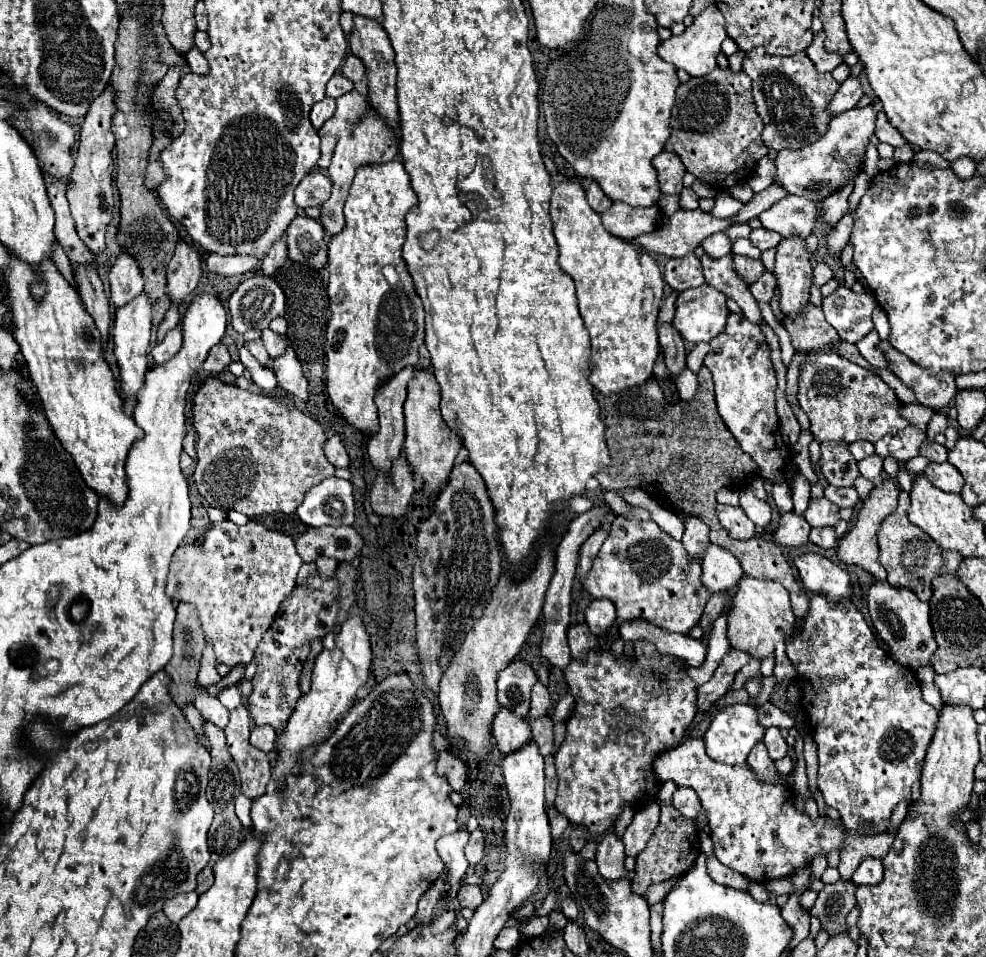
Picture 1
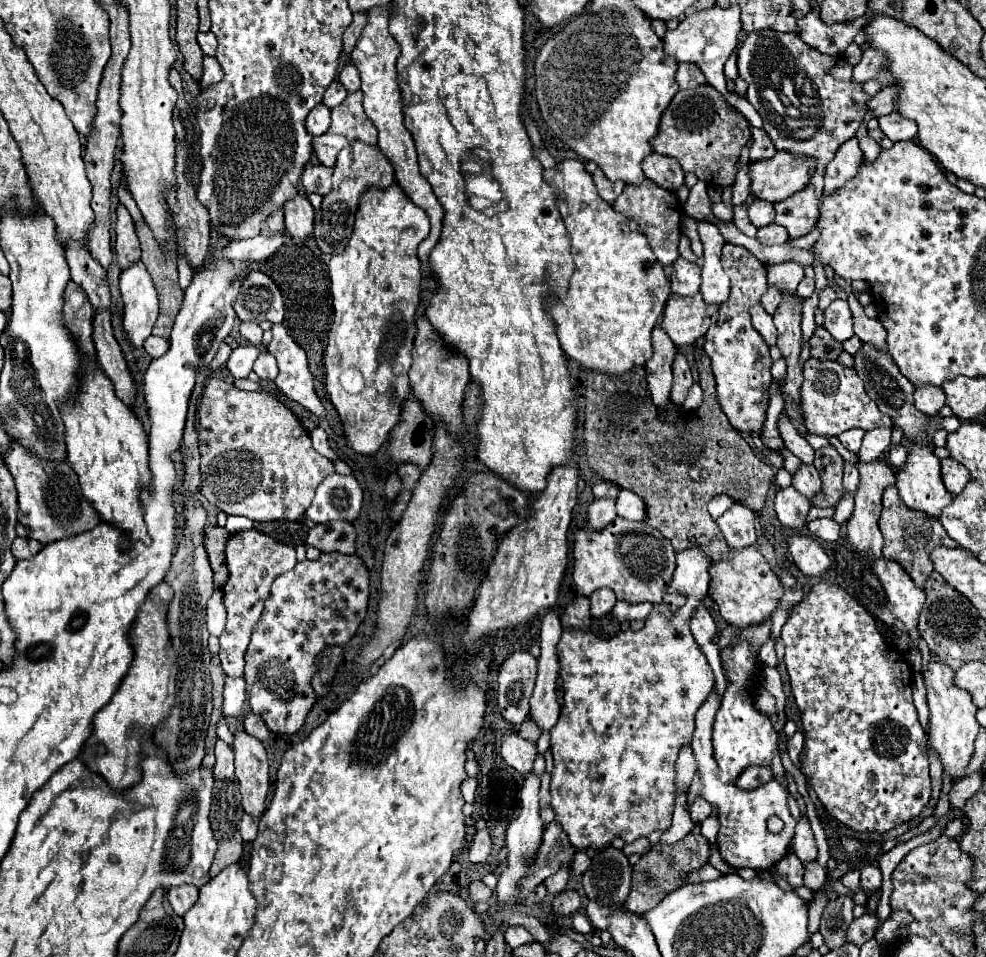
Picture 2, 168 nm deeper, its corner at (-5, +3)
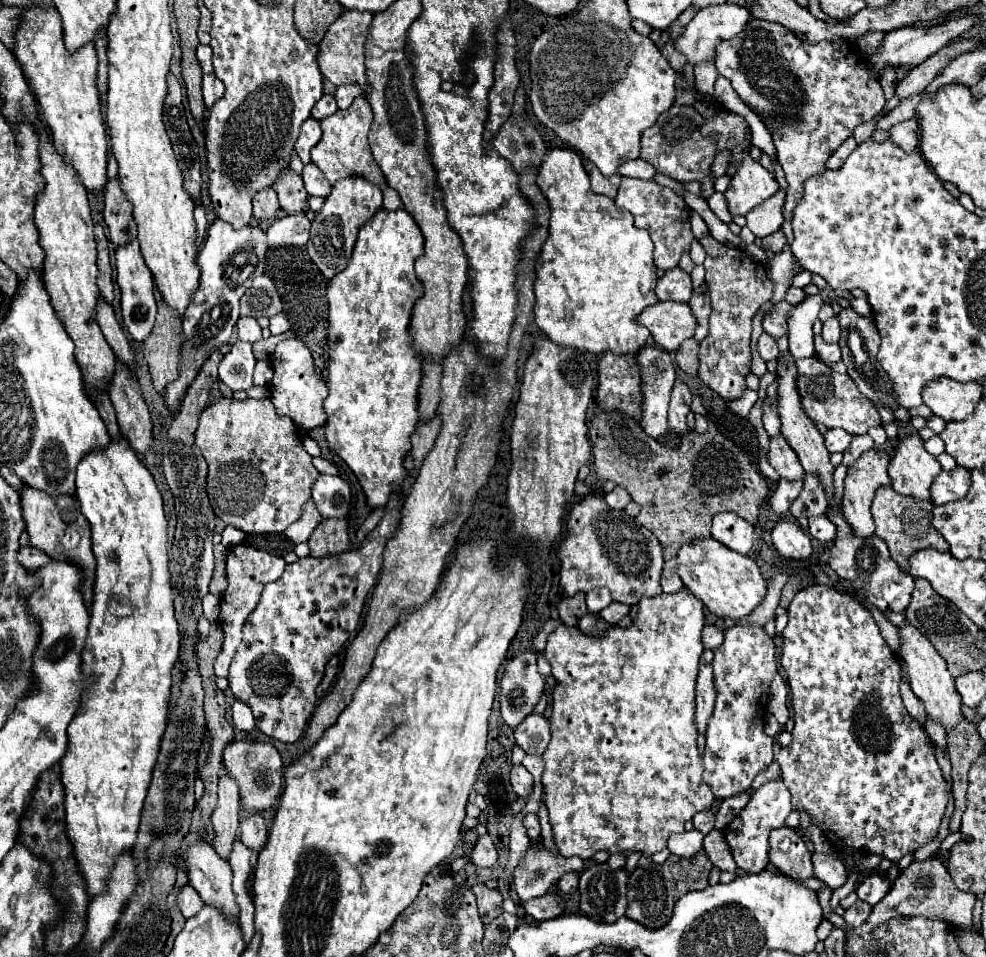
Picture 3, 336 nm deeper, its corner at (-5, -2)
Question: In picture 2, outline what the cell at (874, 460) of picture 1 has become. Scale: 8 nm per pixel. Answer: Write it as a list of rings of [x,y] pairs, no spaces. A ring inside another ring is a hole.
[[[875,428],[865,434],[863,446],[859,450],[861,462],[873,462],[877,458],[883,458],[891,444],[891,428]]]

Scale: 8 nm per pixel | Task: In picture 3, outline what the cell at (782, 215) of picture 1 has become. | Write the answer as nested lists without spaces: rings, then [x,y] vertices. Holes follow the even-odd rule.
[[[755,17],[747,21],[745,29],[737,37],[729,41],[721,41],[721,45],[717,45],[715,67],[719,75],[731,81],[739,97],[751,107],[755,107],[761,113],[761,117],[773,127],[777,161],[783,167],[785,179],[789,183],[785,207],[783,207],[785,219],[793,217],[793,207],[803,195],[803,181],[823,173],[827,157],[853,133],[853,129],[861,123],[875,119],[885,107],[883,89],[877,77],[873,77],[867,71],[867,61],[859,55],[859,51],[851,43],[843,43],[843,45],[827,43],[827,41],[809,43],[801,39],[797,33],[785,29],[783,25],[761,21]]]

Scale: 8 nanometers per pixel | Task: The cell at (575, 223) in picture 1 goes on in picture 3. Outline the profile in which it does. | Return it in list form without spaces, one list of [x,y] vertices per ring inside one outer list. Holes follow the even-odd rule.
[[[553,147],[541,159],[537,187],[549,201],[549,237],[541,247],[539,269],[535,269],[535,323],[559,345],[577,347],[589,353],[613,351],[633,353],[645,345],[649,331],[635,323],[635,317],[649,305],[657,303],[655,283],[657,267],[653,263],[653,243],[649,233],[633,225],[629,211],[617,209],[615,201],[591,191],[589,175],[583,167],[581,155],[573,149]]]

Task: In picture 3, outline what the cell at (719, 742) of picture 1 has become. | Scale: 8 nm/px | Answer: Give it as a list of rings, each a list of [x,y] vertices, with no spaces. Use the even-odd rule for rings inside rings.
[[[733,625],[723,631],[725,639],[723,643],[715,649],[715,659],[713,659],[713,683],[717,691],[715,699],[715,709],[713,715],[709,717],[707,723],[707,733],[705,733],[705,751],[703,751],[703,761],[705,761],[705,771],[709,775],[709,787],[715,793],[717,799],[727,799],[737,793],[743,793],[749,789],[757,773],[761,773],[773,759],[773,739],[763,733],[763,717],[767,700],[769,697],[769,685],[773,677],[777,675],[777,663],[775,663],[775,645],[771,637],[765,633],[765,629],[759,625]]]

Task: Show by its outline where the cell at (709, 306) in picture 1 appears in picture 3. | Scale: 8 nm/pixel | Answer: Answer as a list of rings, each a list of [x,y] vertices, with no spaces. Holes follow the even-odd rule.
[[[655,303],[637,317],[637,323],[647,327],[655,345],[669,353],[685,339],[691,339],[697,327],[697,319],[687,303]]]

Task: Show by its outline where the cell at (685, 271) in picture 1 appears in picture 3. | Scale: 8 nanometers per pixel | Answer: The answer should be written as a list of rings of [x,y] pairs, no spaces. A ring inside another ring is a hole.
[[[679,267],[669,269],[663,273],[663,277],[659,277],[657,285],[655,285],[655,295],[659,301],[679,301],[679,303],[687,303],[691,297],[691,277],[689,273],[681,271]]]

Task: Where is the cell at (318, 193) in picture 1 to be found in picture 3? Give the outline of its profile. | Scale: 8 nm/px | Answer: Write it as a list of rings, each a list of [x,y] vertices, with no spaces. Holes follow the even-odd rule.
[[[307,163],[303,167],[303,181],[305,181],[305,189],[309,195],[317,195],[317,197],[327,197],[331,193],[331,185],[325,179],[325,175],[319,171],[319,167],[315,163]]]

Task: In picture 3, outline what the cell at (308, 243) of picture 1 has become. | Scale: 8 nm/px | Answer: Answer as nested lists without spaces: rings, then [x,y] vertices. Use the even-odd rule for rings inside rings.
[[[285,167],[285,171],[279,173],[275,181],[275,191],[279,195],[279,205],[287,213],[299,213],[303,211],[303,203],[309,199],[303,179],[299,173],[295,173],[291,167]]]

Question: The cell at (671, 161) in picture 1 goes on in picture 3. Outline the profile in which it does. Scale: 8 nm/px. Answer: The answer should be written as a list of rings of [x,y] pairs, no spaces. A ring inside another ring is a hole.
[[[631,159],[631,161],[625,161],[625,165],[621,165],[619,175],[637,177],[637,179],[653,179],[655,169],[643,159]]]

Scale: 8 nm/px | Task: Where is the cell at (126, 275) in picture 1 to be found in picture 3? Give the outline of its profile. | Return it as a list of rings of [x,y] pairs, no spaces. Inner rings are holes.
[[[119,177],[109,179],[103,199],[105,199],[103,219],[105,219],[105,225],[109,229],[111,243],[117,247],[117,245],[123,245],[125,241],[137,237],[137,225],[135,225],[135,219],[131,215],[133,205],[129,203],[127,195],[123,193]]]

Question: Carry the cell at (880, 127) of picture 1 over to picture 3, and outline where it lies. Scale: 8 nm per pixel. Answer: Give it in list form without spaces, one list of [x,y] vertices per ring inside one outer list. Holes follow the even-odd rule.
[[[909,119],[891,127],[891,141],[895,141],[905,153],[919,149],[919,125],[917,119]]]

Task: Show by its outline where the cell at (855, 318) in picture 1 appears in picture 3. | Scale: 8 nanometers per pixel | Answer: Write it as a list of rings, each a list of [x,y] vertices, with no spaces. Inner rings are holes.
[[[837,315],[827,319],[823,323],[823,331],[821,331],[821,337],[827,341],[827,343],[839,343],[839,335],[841,335],[841,327],[839,327],[839,321],[837,321]]]

